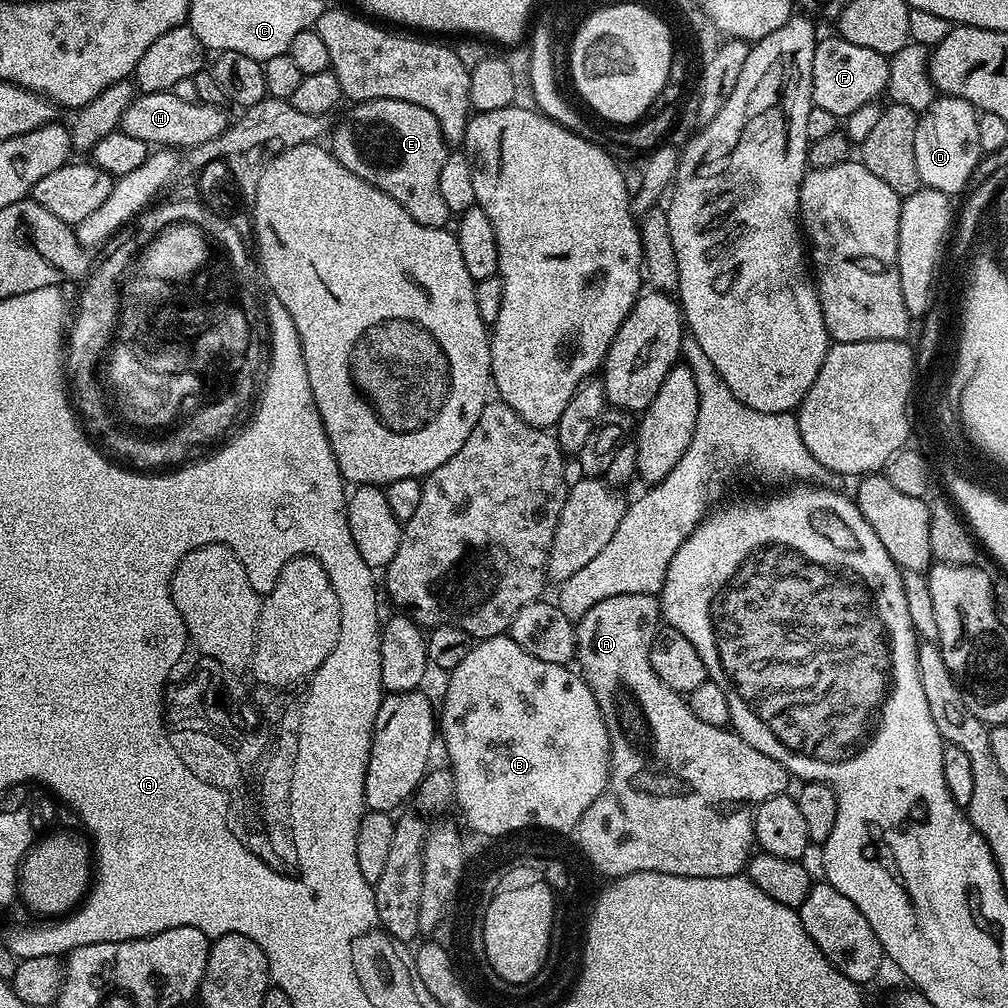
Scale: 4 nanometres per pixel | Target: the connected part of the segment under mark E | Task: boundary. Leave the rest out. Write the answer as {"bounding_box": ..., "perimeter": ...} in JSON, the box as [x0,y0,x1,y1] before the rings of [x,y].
{"bounding_box":[330,98,450,228],"perimeter":[[[382,98],[381,100],[365,100],[357,103],[356,108],[340,125],[333,127],[330,132],[330,151],[338,162],[342,162],[342,166],[346,166],[346,170],[350,170],[350,174],[358,174],[358,178],[362,178],[362,182],[370,182],[370,186],[374,186],[378,190],[382,190],[386,194],[390,194],[390,198],[394,198],[394,202],[398,202],[402,206],[402,210],[406,210],[406,214],[410,214],[410,218],[414,218],[414,222],[418,222],[422,226],[430,226],[431,228],[445,227],[449,222],[450,213],[446,206],[446,201],[442,199],[442,189],[438,187],[440,175],[442,175],[442,162],[446,162],[450,148],[446,143],[442,130],[438,126],[438,118],[434,118],[434,114],[430,114],[430,110],[422,110],[422,106],[414,106],[414,102],[406,102],[405,100],[395,100],[394,98]]]}

